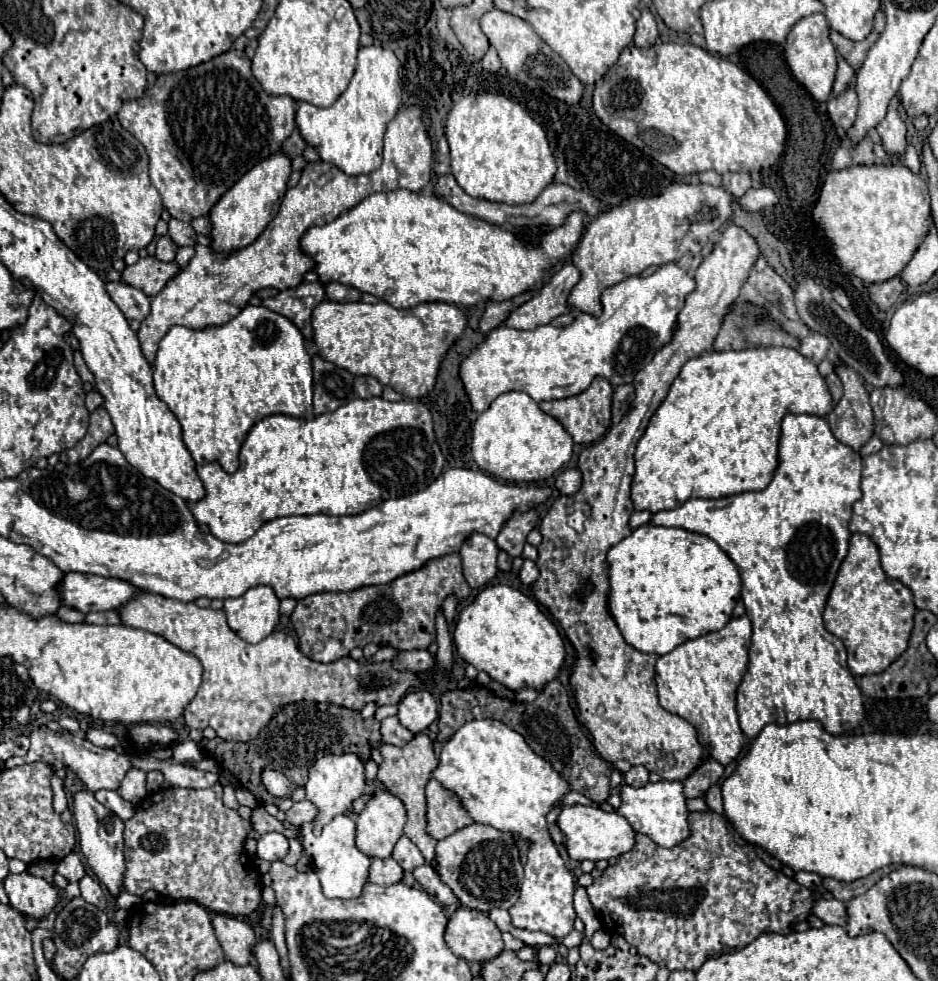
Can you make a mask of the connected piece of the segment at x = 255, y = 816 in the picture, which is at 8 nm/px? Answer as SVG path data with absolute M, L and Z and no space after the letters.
M264 806L254 808L254 812L252 812L250 818L250 823L252 828L260 834L282 832L282 834L286 834L286 836L298 836L298 830L296 830L296 828L286 830L286 828L282 826L282 822L276 820L276 816L270 816L270 814L264 810Z

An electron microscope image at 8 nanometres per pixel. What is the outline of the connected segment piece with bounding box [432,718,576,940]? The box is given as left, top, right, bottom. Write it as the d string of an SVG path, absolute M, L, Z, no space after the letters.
M472 720L466 722L442 748L440 762L432 776L454 796L474 822L494 826L496 830L512 832L530 840L528 862L520 886L520 898L510 908L512 924L526 930L542 930L562 940L574 930L576 912L572 906L574 876L564 866L546 824L546 814L552 802L562 800L568 792L566 780L554 774L554 768L544 758L538 758L526 746L520 734L514 734L500 720Z

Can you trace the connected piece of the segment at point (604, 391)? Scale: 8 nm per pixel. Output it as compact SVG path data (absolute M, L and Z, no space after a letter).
M594 378L590 388L584 390L582 394L562 398L562 400L540 402L538 406L544 414L550 414L552 418L556 418L576 444L592 444L592 442L598 442L610 428L610 404L612 404L610 382L606 382L606 378Z

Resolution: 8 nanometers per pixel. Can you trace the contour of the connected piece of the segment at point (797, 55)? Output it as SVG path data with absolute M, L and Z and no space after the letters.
M812 14L794 24L784 46L784 56L792 74L798 78L800 84L804 84L804 88L812 94L816 102L828 100L834 84L834 74L836 74L836 50L828 38L828 32L830 28L826 24L824 14Z

